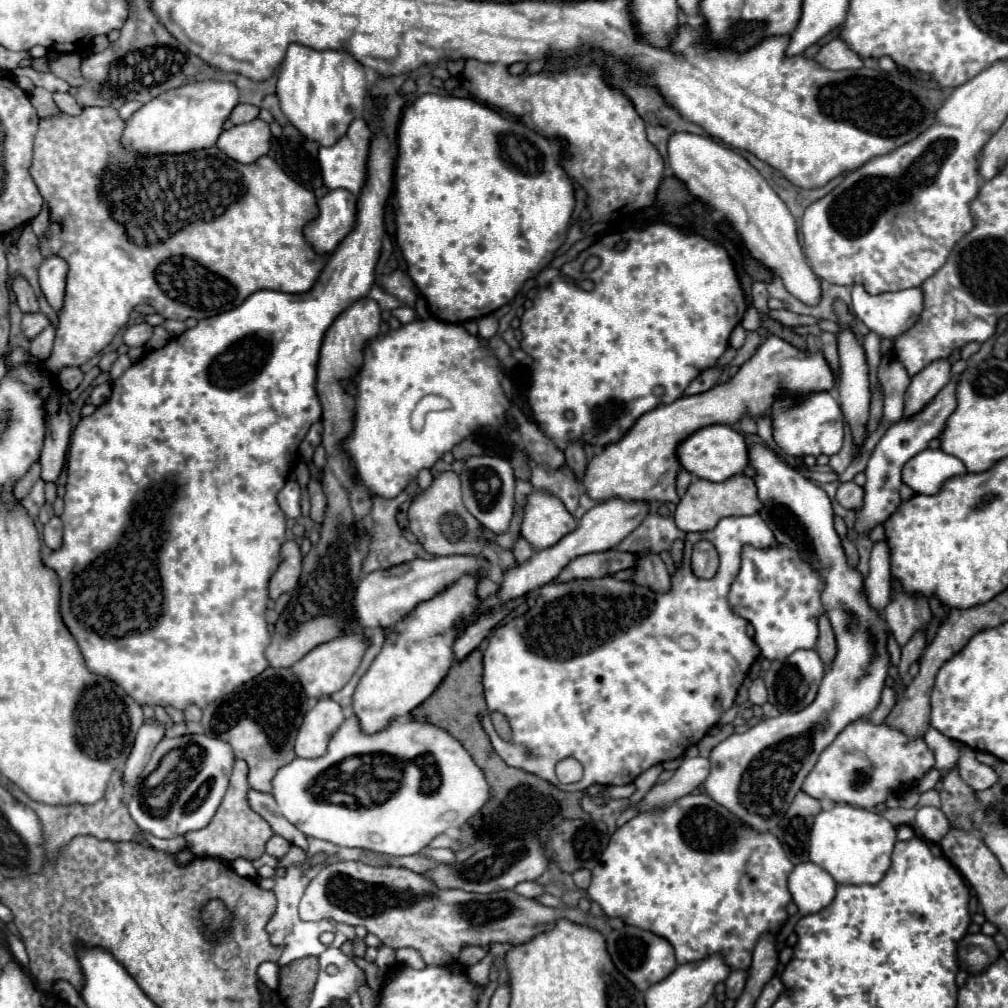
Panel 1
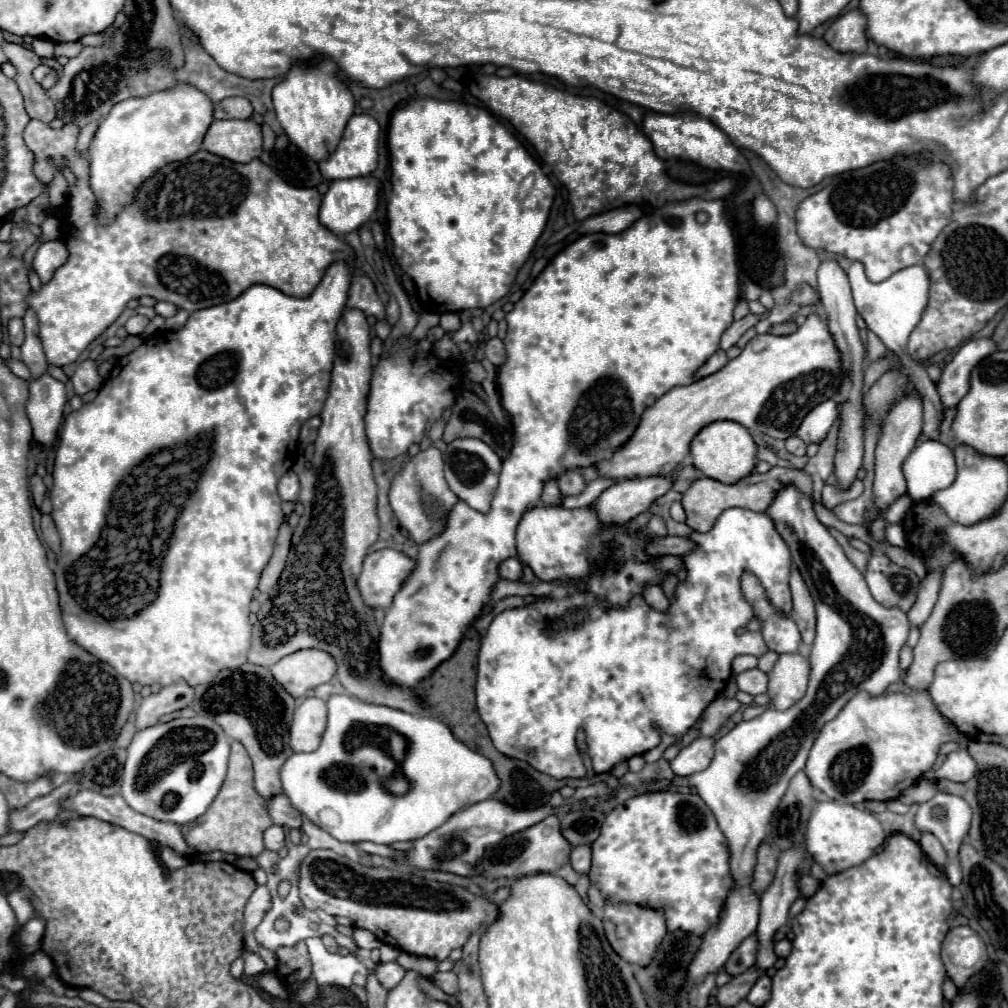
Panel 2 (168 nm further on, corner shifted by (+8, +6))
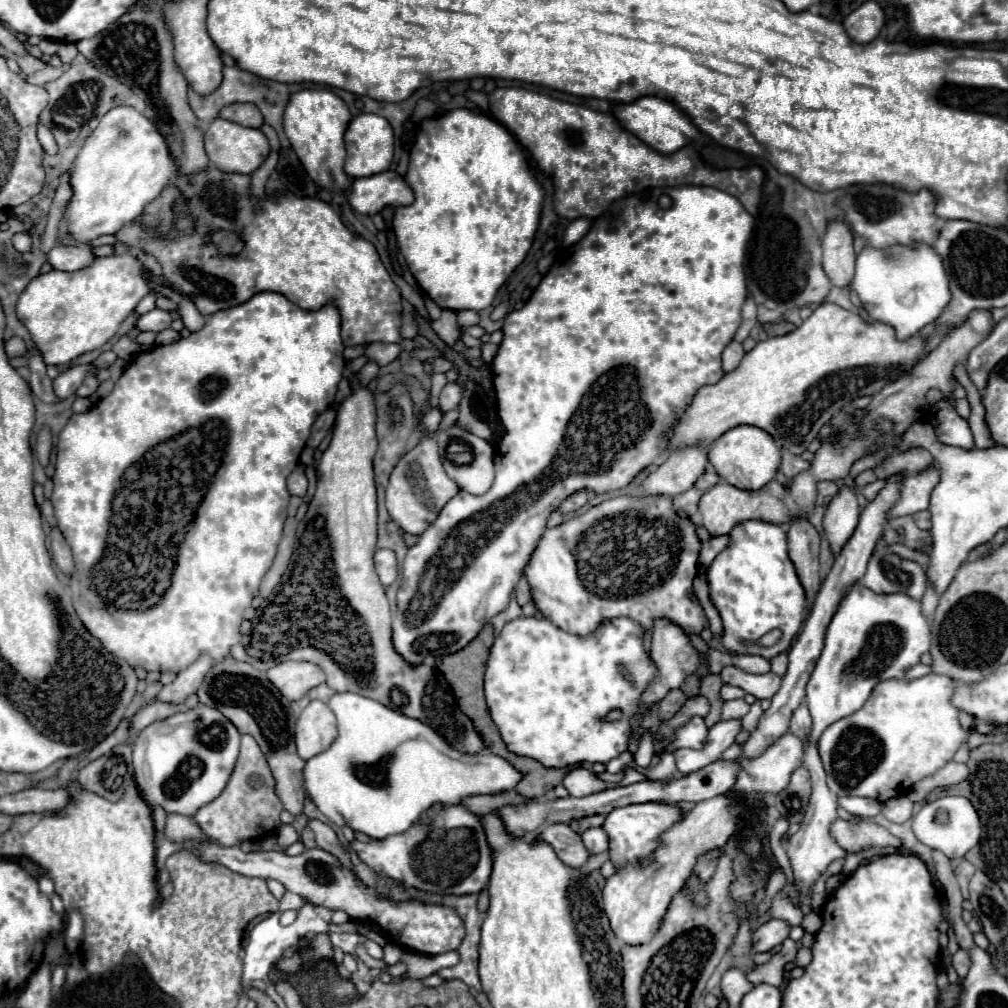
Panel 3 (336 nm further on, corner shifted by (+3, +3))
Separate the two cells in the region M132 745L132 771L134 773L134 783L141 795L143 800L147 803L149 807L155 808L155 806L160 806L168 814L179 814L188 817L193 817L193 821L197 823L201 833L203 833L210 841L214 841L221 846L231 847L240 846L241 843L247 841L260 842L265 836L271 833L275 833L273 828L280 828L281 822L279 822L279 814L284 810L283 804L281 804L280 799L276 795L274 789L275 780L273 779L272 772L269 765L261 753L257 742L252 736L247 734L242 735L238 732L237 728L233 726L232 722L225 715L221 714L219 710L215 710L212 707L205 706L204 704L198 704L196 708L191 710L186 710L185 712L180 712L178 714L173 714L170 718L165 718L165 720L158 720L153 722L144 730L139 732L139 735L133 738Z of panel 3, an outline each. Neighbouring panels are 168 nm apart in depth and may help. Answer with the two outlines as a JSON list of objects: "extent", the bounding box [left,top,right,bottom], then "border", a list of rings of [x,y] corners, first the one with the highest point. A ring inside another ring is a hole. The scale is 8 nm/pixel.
[{"extent":[133,704,241,816],"border":[[[198,704],[196,708],[153,722],[133,738],[134,783],[149,807],[160,806],[168,814],[195,816],[202,806],[213,802],[227,786],[240,752],[241,733],[219,710]]]},{"extent":[192,734,284,846],"border":[[[247,734],[241,735],[238,760],[230,775],[230,780],[227,782],[227,786],[225,786],[221,795],[218,795],[217,798],[213,799],[213,802],[202,806],[202,808],[197,811],[197,814],[192,816],[193,821],[197,823],[201,833],[203,833],[210,841],[214,841],[221,846],[240,846],[241,843],[247,841],[260,842],[268,834],[275,833],[273,828],[281,827],[279,814],[281,814],[281,811],[284,810],[284,808],[280,799],[276,795],[274,786],[275,780],[273,779],[272,772],[264,754],[261,753],[257,742],[252,736]]]}]

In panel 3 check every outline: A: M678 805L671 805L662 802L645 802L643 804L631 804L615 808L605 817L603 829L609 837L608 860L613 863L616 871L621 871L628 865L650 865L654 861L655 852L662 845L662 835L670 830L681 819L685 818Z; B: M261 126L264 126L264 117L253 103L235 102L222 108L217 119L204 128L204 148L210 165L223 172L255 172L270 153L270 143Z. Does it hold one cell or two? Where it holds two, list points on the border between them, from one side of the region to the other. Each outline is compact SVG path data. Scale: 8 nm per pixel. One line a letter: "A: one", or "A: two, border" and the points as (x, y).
A: one
B: two, border (218, 117), (239, 124), (259, 129)

